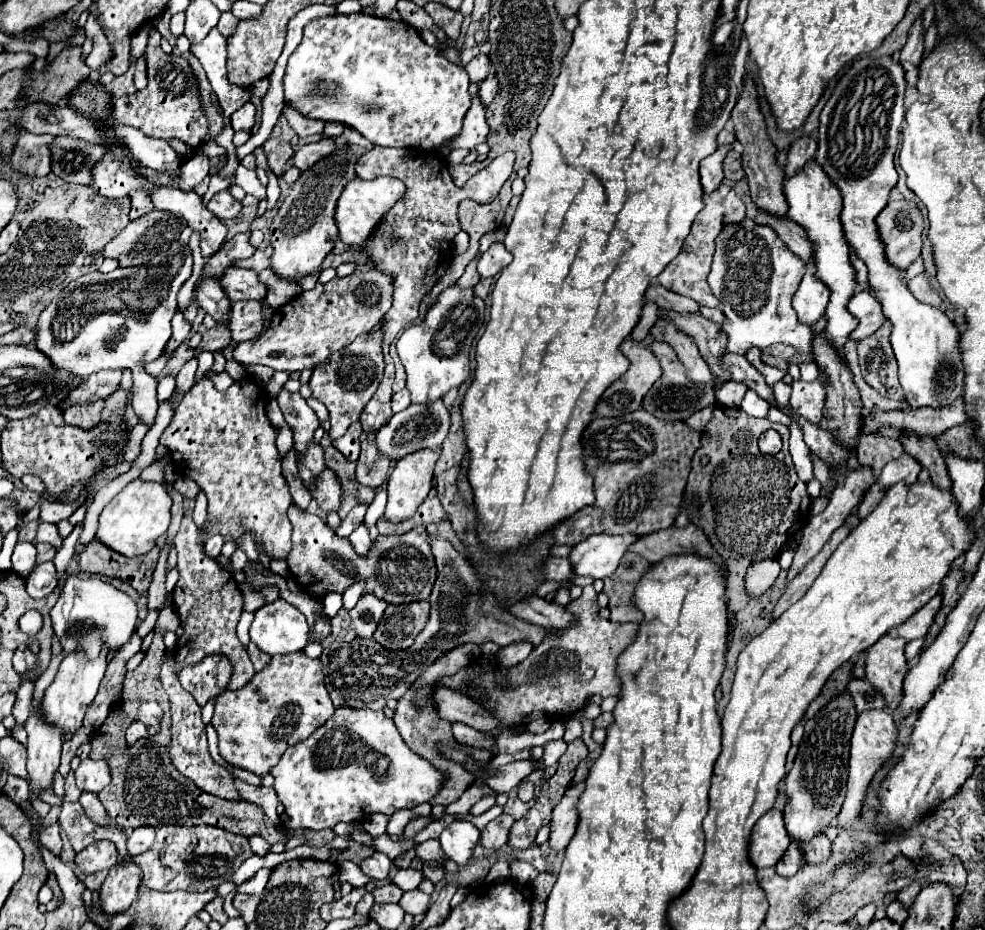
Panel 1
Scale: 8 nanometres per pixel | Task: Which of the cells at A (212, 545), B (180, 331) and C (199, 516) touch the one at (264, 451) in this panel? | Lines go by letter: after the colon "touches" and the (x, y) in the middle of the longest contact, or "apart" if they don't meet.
A: touches (216, 534)
B: apart
C: touches (206, 505)

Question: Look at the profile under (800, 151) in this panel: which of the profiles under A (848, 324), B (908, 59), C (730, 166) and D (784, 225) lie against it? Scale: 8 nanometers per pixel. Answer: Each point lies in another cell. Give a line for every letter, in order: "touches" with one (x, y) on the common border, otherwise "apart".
A: touches (800, 167)
B: apart
C: apart
D: apart

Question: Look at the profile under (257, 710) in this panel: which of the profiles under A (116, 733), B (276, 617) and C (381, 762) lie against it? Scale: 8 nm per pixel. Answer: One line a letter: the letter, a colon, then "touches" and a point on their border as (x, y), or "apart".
A: apart
B: touches (286, 653)
C: touches (301, 741)

